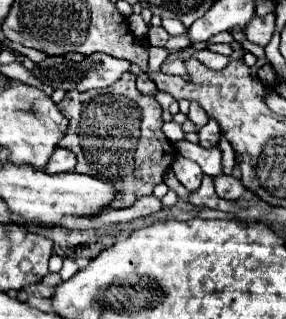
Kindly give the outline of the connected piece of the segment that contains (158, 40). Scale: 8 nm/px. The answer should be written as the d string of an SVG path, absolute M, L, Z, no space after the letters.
M150 27L148 30L147 40L149 44L154 47L165 47L166 42L169 40L170 35L162 27Z

